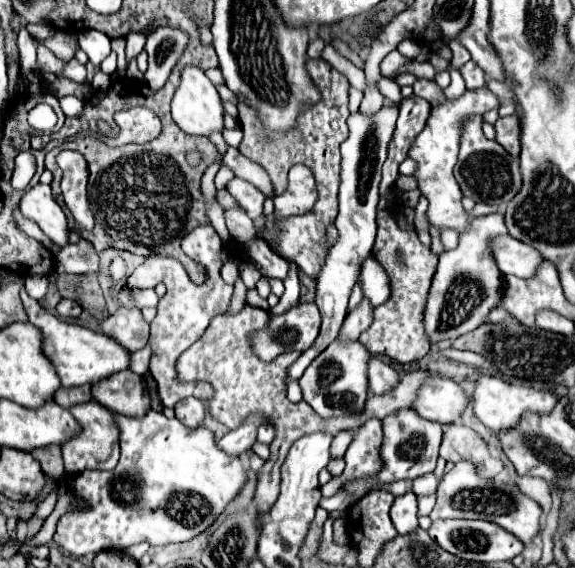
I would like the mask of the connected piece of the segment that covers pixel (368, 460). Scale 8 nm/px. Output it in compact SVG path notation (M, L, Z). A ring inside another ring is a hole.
M367 419L365 425L355 431L353 443L345 453L347 467L339 477L331 477L331 481L321 487L323 497L331 497L341 485L353 481L355 477L375 477L381 471L381 437L383 429L379 419Z

